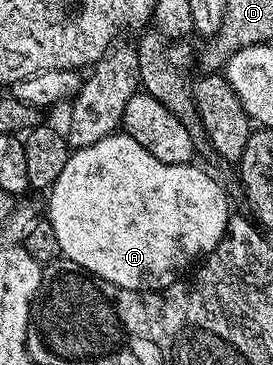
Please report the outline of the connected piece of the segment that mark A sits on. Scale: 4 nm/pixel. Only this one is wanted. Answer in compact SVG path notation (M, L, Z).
M113 132L107 138L98 140L97 143L83 147L81 150L73 149L66 160L66 168L62 168L62 173L58 175L56 183L51 186L48 196L46 220L58 236L58 248L61 255L69 258L74 264L78 264L86 273L127 290L163 291L177 281L176 273L179 270L186 269L199 254L208 254L216 245L219 247L226 238L224 229L228 226L228 198L224 195L223 188L206 171L199 170L196 164L187 162L168 164L158 160L158 156L150 156L150 152L146 152L146 148L142 148L142 144L138 144L138 140L134 140L123 132Z

